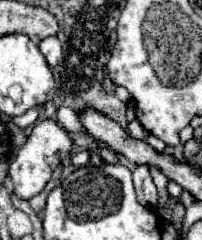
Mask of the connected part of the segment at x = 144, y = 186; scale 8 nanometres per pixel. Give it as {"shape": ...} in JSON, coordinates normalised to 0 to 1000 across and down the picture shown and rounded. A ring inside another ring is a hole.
{"shape":[[[678,692],[658,708],[658,758],[668,758],[668,792],[678,792],[688,842],[708,858],[728,858],[728,867],[777,867],[777,783],[757,767],[738,700]]]}

